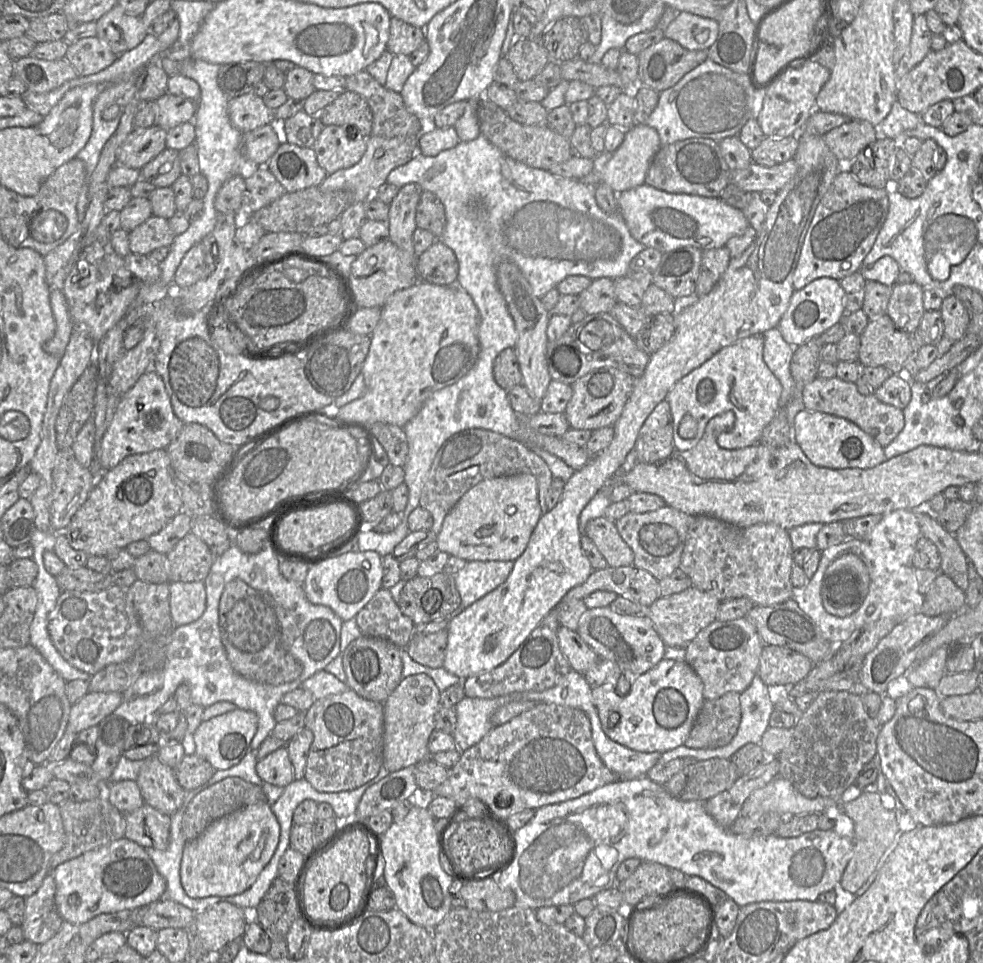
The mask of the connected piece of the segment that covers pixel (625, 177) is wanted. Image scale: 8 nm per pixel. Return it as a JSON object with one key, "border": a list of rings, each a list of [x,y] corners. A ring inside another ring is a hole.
{"border":[[[644,123],[632,125],[626,131],[622,144],[613,152],[613,156],[607,164],[601,170],[594,169],[588,175],[579,179],[579,181],[593,186],[605,183],[616,193],[640,186],[645,183],[650,163],[661,146],[659,134],[654,128]]]}

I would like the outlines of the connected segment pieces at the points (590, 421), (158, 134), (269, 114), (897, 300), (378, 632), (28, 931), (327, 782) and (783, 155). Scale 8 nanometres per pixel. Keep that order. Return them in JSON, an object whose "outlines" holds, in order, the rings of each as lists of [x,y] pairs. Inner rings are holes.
{"outlines":[[[[615,368],[592,370],[575,381],[572,386],[572,397],[563,412],[570,429],[594,431],[613,426],[620,417],[624,406],[633,390],[635,378]]],[[[160,126],[135,128],[117,153],[117,165],[141,169],[166,149],[167,130]]],[[[253,93],[229,99],[228,115],[232,125],[243,133],[276,123],[274,110],[265,105],[263,98]]],[[[915,282],[896,283],[892,286],[886,315],[899,329],[912,333],[919,326],[926,311],[923,305],[923,292],[924,288]]],[[[380,588],[355,620],[362,635],[388,640],[402,649],[414,635],[414,623],[400,611],[389,589]]],[[[49,873],[38,890],[25,898],[25,913],[20,925],[24,938],[37,945],[52,938],[61,928],[64,920],[55,903],[55,879]]],[[[348,689],[343,693],[331,695],[323,699],[316,700],[313,705],[304,713],[304,725],[312,731],[314,739],[310,746],[306,767],[304,772],[304,779],[317,791],[334,793],[355,790],[367,782],[373,780],[379,773],[383,766],[383,732],[384,732],[384,715],[383,704],[369,701],[358,696],[353,690]]],[[[798,134],[783,138],[765,137],[751,150],[752,162],[762,166],[782,164],[794,158],[798,148]]]]}

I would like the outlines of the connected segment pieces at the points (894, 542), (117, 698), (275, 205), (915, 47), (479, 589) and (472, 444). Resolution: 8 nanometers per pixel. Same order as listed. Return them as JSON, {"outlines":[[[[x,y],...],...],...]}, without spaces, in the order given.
{"outlines":[[[[900,509],[881,516],[881,520],[873,528],[871,535],[867,540],[869,544],[869,555],[866,555],[866,561],[864,561],[864,563],[866,564],[869,572],[870,586],[867,596],[857,611],[844,618],[838,618],[830,615],[825,611],[822,605],[821,586],[825,571],[828,566],[835,561],[835,558],[845,552],[853,552],[861,557],[861,551],[858,549],[850,549],[837,554],[829,553],[829,549],[822,551],[820,563],[813,578],[808,580],[803,587],[793,587],[792,589],[792,599],[797,603],[800,609],[816,623],[824,638],[831,642],[834,647],[846,641],[856,630],[870,623],[877,622],[884,618],[901,619],[901,621],[905,621],[907,618],[915,615],[917,612],[920,613],[923,595],[921,595],[919,592],[918,581],[916,577],[917,568],[915,568],[912,564],[916,543],[920,537],[922,537],[916,513],[910,509]]],[[[88,693],[73,704],[66,730],[77,734],[92,726],[97,726],[107,716],[113,714],[122,703],[122,693]]],[[[370,135],[367,149],[355,165],[327,175],[318,187],[310,187],[292,193],[285,193],[271,204],[254,211],[248,218],[259,224],[267,233],[295,232],[306,235],[319,225],[328,225],[351,204],[365,202],[386,182],[388,174],[406,164],[418,152],[417,137],[392,137]]],[[[916,15],[913,19],[910,45],[895,67],[897,80],[905,76],[918,65],[931,50],[932,32],[929,30],[925,15]]],[[[470,561],[454,574],[456,588],[461,597],[460,606],[452,616],[460,614],[464,609],[479,600],[499,585],[512,571],[514,561]]],[[[472,428],[452,435],[438,450],[420,494],[420,507],[430,512],[433,518],[430,530],[437,535],[449,511],[479,482],[522,473],[532,474],[537,479],[538,501],[544,514],[548,511],[545,498],[554,476],[541,457],[523,443],[490,430]]]]}

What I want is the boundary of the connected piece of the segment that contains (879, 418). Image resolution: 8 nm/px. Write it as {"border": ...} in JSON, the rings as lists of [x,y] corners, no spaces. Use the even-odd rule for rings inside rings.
{"border":[[[815,377],[803,388],[803,402],[805,410],[823,412],[853,422],[884,448],[896,438],[905,424],[903,410],[879,401],[874,393],[862,395],[855,383],[837,377]]]}

